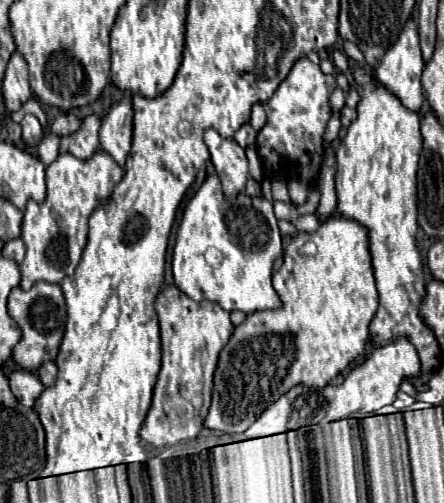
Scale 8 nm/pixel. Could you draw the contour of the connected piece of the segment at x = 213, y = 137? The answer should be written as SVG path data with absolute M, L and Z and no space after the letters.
M215 129L205 131L205 143L209 147L217 175L223 183L225 197L233 199L235 195L243 193L249 177L249 161L245 149L237 141L221 137Z

